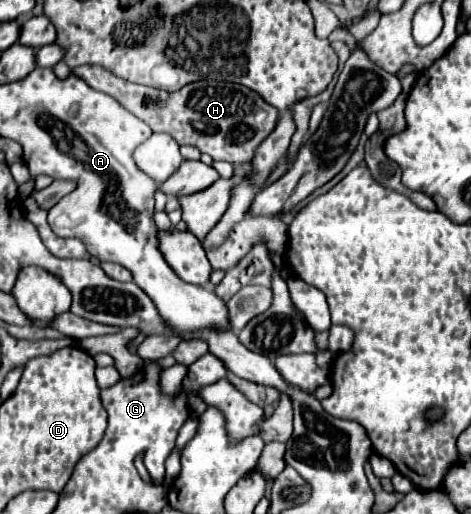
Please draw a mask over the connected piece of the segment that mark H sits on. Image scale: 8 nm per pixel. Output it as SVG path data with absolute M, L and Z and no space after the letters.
M80 65L80 67L74 67L72 73L78 75L80 79L84 79L92 89L112 95L118 103L122 103L122 107L126 107L138 119L148 123L152 127L152 131L168 133L180 145L194 145L200 149L200 153L208 153L214 161L228 161L232 165L238 165L238 163L244 163L246 159L252 159L256 147L272 133L272 129L276 127L276 121L278 121L278 111L274 107L270 107L256 91L250 91L248 87L226 83L226 81L196 81L196 83L190 83L190 85L170 93L170 91L130 83L126 79L116 77L114 73L110 73L108 69L104 69L100 65Z

